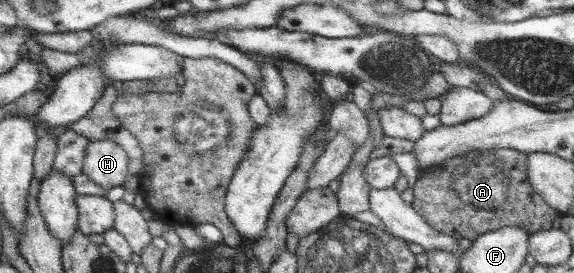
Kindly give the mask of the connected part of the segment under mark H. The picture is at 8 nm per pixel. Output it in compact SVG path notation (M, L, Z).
M104 139L90 141L81 172L96 185L110 190L126 181L128 156L126 150L115 141Z

